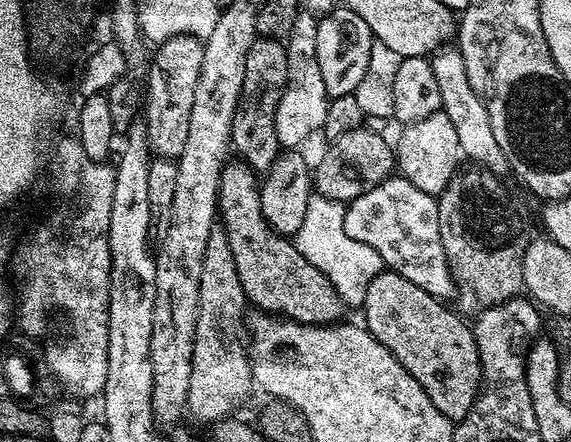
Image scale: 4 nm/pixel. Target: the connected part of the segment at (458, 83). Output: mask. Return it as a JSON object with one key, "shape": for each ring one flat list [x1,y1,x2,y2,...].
{"shape":[[446,46,436,53,431,60,435,72,435,82,439,85,441,111,445,112,455,126,456,137,459,138,461,156,474,165,486,168,489,172,498,174,508,169,509,163,499,150,499,142,495,142,495,134,491,131,491,118,487,118,487,106,471,90,471,82,467,79,467,65,463,63,463,54,456,47]]}

